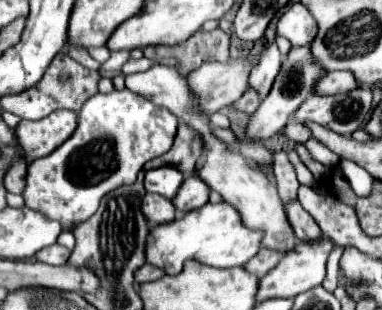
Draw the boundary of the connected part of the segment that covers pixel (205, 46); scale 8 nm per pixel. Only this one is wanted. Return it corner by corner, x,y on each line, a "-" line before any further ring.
200,29
188,41
174,45
174,47
166,47
166,45
144,47
144,55
148,59
176,57
182,61
178,71
182,75
188,75
190,71
198,69
204,61
210,61
210,59
226,61
228,59
228,45
230,45
230,37
228,37
228,33
224,35
222,29
214,29
210,33

